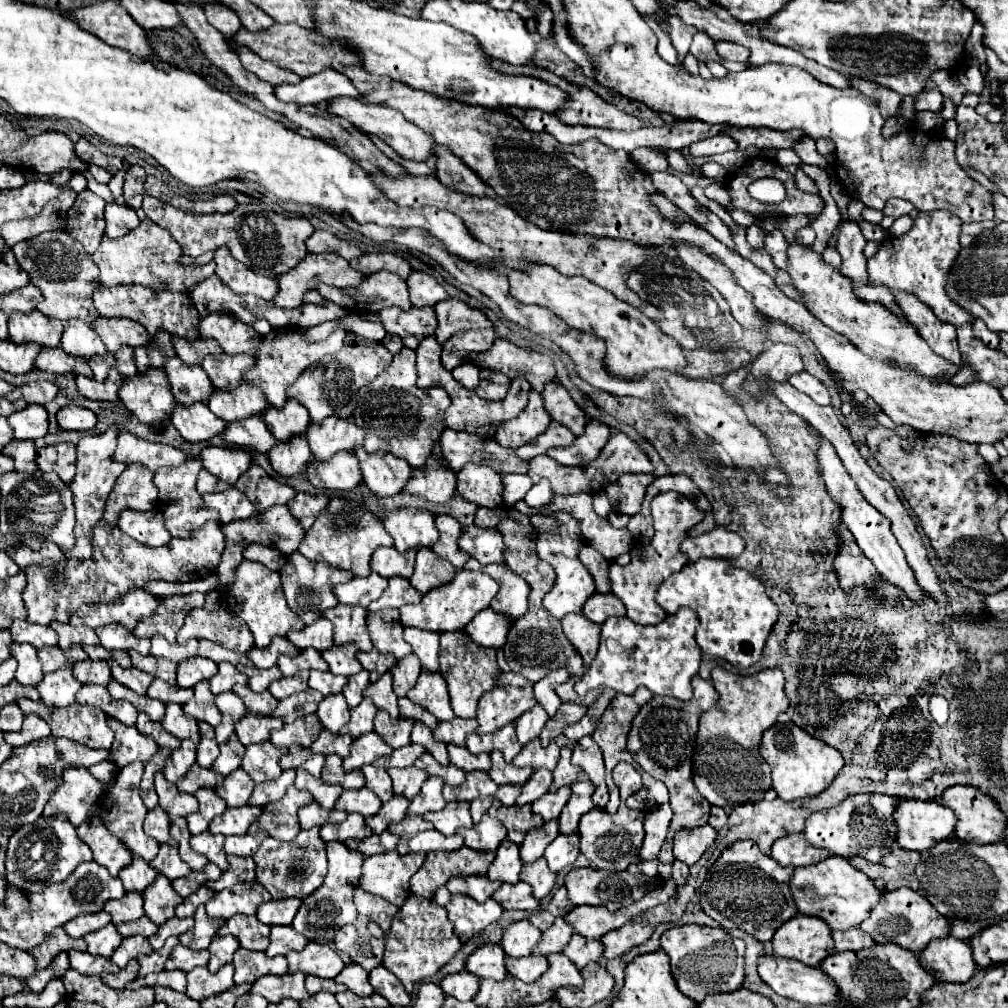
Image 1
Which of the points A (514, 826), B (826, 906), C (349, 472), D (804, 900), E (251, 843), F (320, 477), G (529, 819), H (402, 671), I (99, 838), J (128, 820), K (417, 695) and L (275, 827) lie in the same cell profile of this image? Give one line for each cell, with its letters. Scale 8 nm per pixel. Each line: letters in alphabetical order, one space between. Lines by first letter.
A G
B D
C F
E
H
I
J
K
L

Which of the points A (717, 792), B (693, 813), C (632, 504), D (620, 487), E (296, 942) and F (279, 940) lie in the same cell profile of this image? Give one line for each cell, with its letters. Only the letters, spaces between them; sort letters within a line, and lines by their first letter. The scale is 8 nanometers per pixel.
A
B
C D
E F

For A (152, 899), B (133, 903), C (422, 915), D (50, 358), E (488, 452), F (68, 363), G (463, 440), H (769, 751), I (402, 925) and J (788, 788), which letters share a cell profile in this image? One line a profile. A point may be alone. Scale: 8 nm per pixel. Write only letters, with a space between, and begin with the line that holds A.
A
B
C I
D F
E G
H J

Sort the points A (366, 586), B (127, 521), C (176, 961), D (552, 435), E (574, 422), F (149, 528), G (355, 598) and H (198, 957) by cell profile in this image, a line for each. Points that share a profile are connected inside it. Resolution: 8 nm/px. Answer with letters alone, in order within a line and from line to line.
A G
B F
C H
D
E

